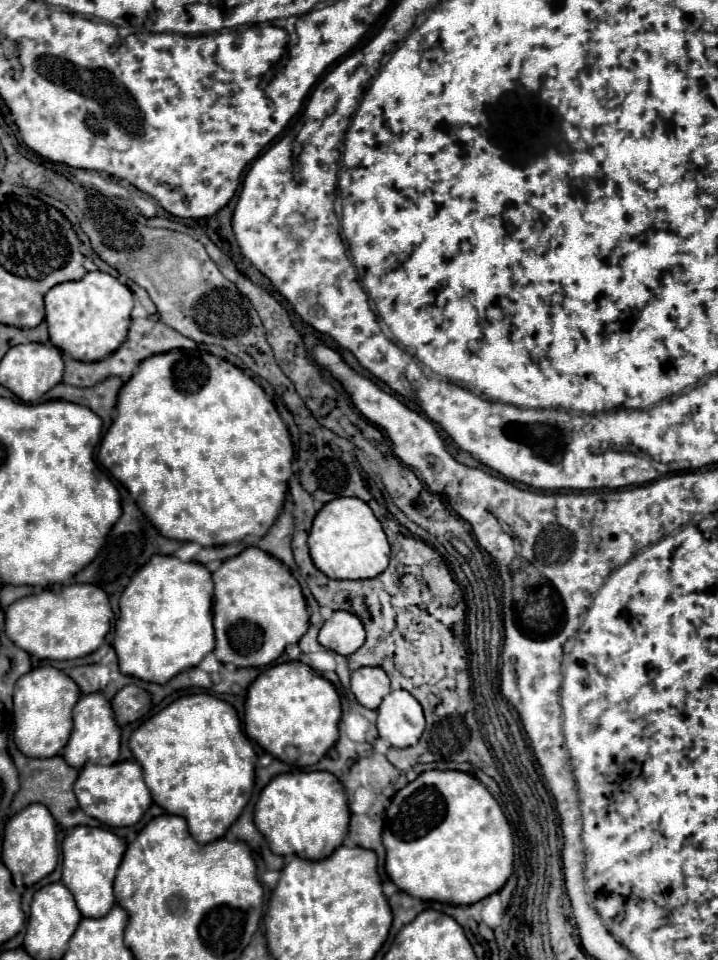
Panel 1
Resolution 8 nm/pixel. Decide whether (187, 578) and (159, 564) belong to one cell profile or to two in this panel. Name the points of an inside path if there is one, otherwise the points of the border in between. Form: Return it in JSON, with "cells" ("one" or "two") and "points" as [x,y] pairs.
{"cells":"one","points":[[171,577]]}

